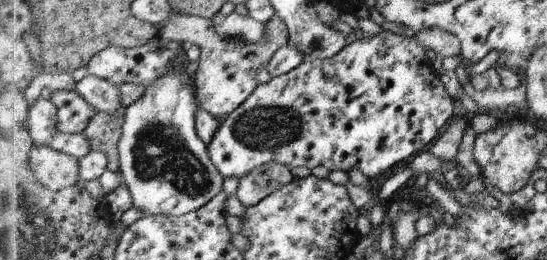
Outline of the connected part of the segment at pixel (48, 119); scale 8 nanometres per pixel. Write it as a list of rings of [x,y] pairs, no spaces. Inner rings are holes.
[[[33,96],[33,107],[30,110],[29,130],[35,144],[50,145],[61,132],[59,128],[58,108],[53,100]]]

